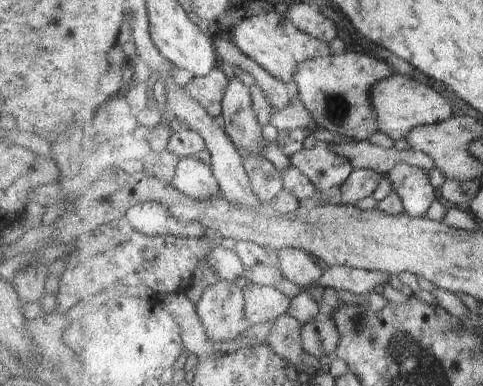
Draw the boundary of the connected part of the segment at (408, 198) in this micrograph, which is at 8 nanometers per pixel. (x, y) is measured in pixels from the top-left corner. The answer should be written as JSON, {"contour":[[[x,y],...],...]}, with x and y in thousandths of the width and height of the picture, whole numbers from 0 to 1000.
{"contour":[[[828,422],[801,453],[814,490],[832,508],[841,547],[859,562],[882,562],[907,516],[886,446],[849,422]]]}

